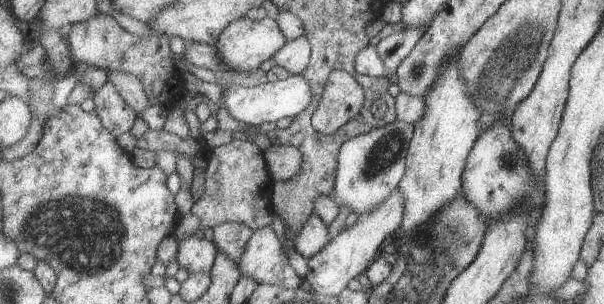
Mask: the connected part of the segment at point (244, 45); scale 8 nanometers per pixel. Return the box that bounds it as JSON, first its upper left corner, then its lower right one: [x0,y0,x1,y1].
[216,16,288,74]

